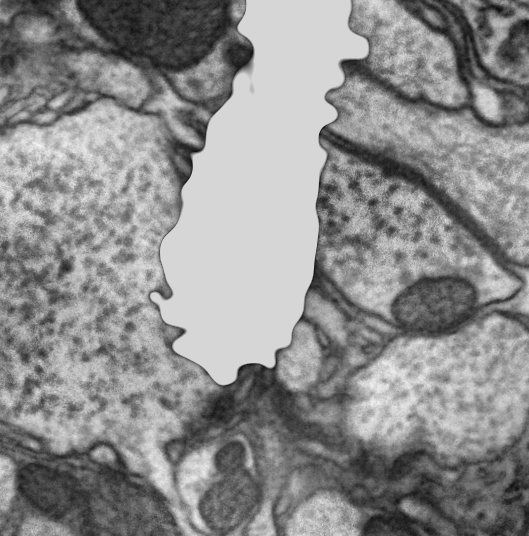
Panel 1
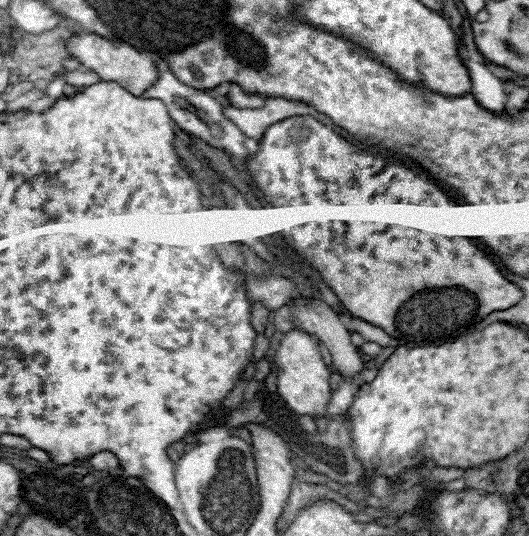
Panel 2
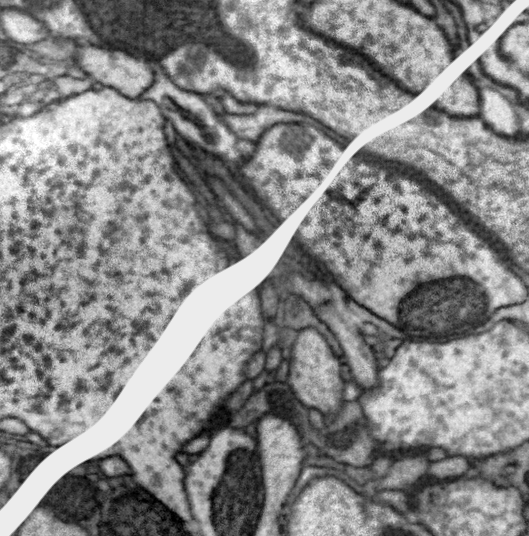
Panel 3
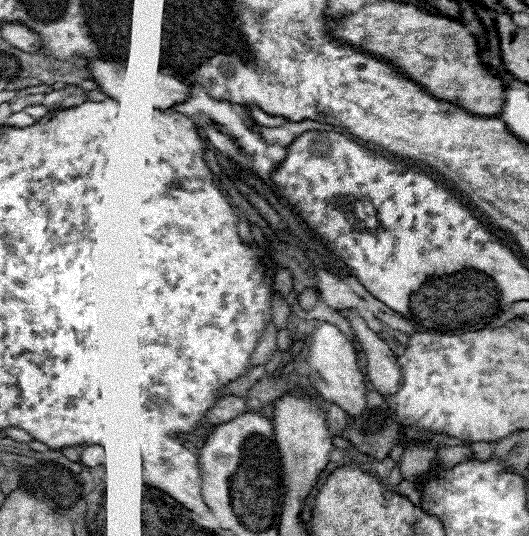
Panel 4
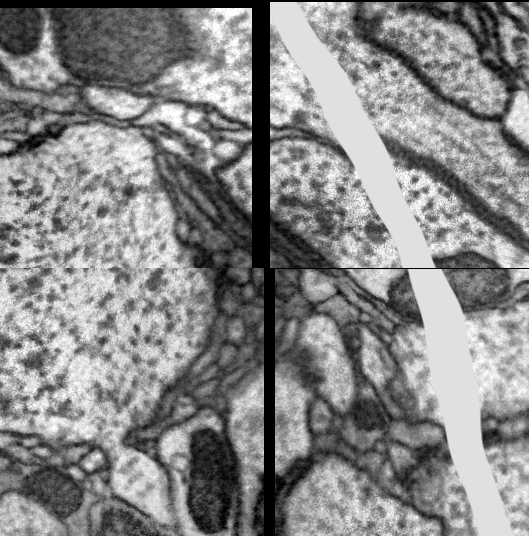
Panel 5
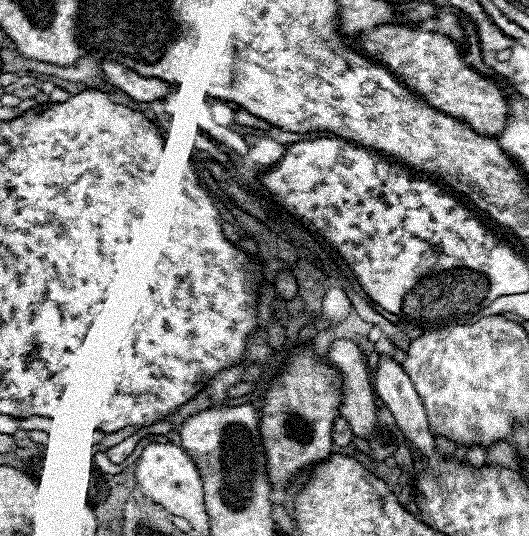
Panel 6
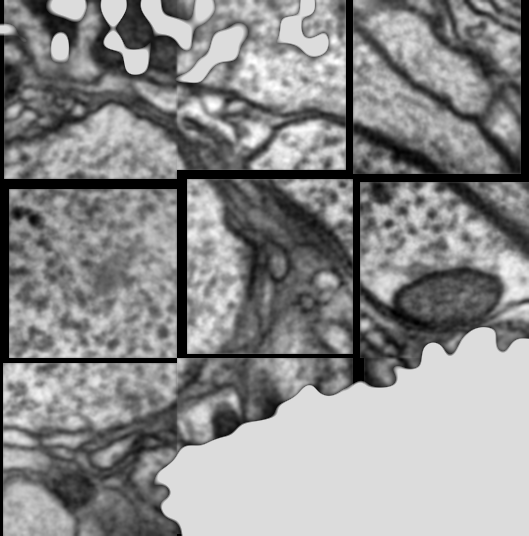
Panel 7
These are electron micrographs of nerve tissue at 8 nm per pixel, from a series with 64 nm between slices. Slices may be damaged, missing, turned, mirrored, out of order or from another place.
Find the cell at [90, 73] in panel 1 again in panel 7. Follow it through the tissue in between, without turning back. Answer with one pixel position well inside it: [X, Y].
[176, 100]

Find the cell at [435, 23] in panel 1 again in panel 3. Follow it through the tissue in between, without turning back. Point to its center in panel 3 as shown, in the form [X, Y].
[419, 3]

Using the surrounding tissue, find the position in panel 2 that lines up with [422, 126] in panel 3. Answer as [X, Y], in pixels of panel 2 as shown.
[416, 107]

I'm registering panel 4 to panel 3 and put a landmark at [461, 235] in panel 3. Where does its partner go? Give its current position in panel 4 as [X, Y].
[467, 231]

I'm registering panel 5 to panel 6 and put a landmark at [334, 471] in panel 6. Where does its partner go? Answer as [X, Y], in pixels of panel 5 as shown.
[314, 464]

